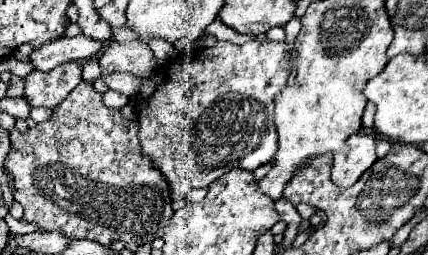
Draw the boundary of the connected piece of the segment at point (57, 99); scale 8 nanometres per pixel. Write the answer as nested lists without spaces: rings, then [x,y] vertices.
[[[66,62],[50,72],[34,70],[24,78],[24,98],[30,106],[56,108],[82,82],[82,66]]]

